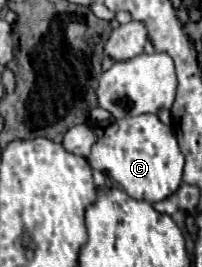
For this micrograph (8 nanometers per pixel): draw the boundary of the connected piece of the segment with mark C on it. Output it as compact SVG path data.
M138 115L116 119L110 117L96 127L96 143L88 163L92 169L106 173L130 197L148 203L168 199L182 183L184 155L180 153L176 135L156 115Z

